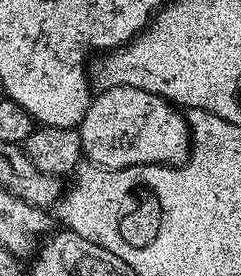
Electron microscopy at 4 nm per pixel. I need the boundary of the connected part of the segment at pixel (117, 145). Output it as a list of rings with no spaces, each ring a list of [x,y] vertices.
[[[110,86],[101,89],[86,108],[86,116],[80,121],[78,129],[84,158],[91,165],[106,170],[149,165],[184,166],[191,154],[192,131],[188,128],[187,117],[173,103],[142,88]]]

